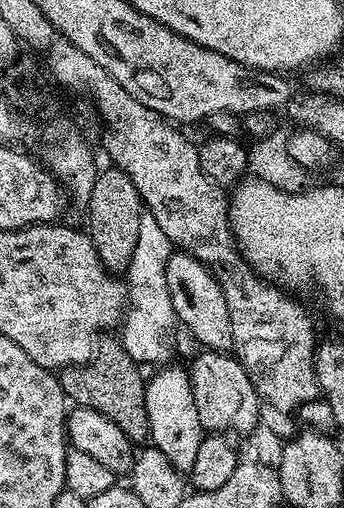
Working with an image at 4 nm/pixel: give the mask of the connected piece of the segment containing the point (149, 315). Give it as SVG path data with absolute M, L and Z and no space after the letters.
M140 214L137 225L137 245L133 245L133 257L125 272L127 306L121 320L121 342L125 353L140 365L163 365L171 355L171 330L177 327L175 310L169 297L169 281L165 281L165 265L169 261L173 245L165 237L161 225L151 215Z

